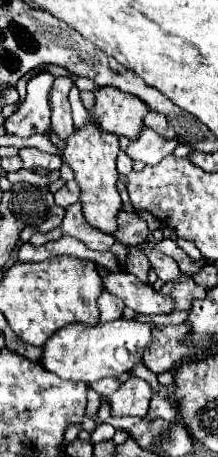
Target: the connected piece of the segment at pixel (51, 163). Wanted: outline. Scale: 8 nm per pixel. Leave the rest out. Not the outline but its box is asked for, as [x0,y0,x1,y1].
[19,149,61,171]

